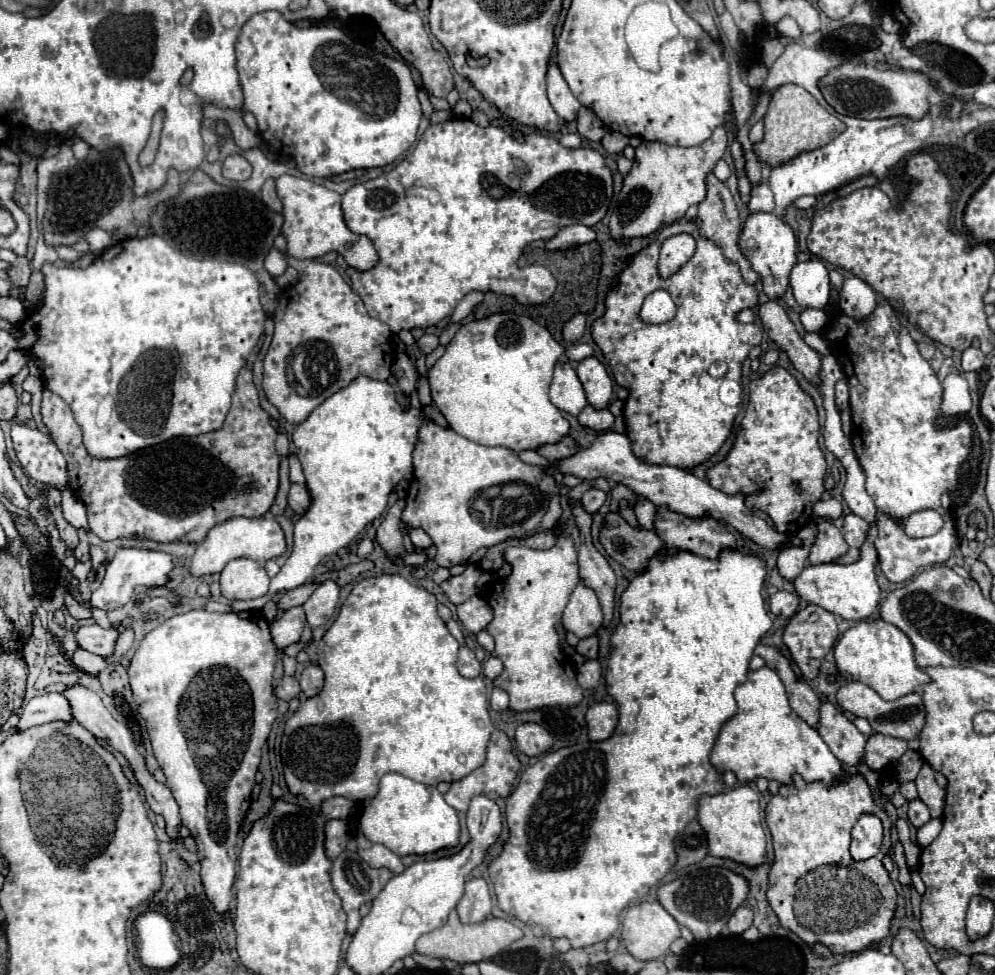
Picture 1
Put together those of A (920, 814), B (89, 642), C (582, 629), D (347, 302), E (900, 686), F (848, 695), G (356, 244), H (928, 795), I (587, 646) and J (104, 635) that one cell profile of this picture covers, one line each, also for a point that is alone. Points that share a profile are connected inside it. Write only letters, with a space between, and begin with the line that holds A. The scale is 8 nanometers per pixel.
A
B J
C
D
E
F
G
H
I

